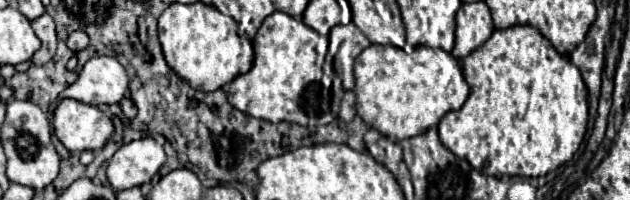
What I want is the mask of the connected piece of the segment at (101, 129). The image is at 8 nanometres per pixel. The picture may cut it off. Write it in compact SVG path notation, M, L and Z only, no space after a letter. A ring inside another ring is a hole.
M64 98L58 102L50 122L56 138L70 152L100 150L114 130L112 120L104 116L100 108L86 106L72 98Z

